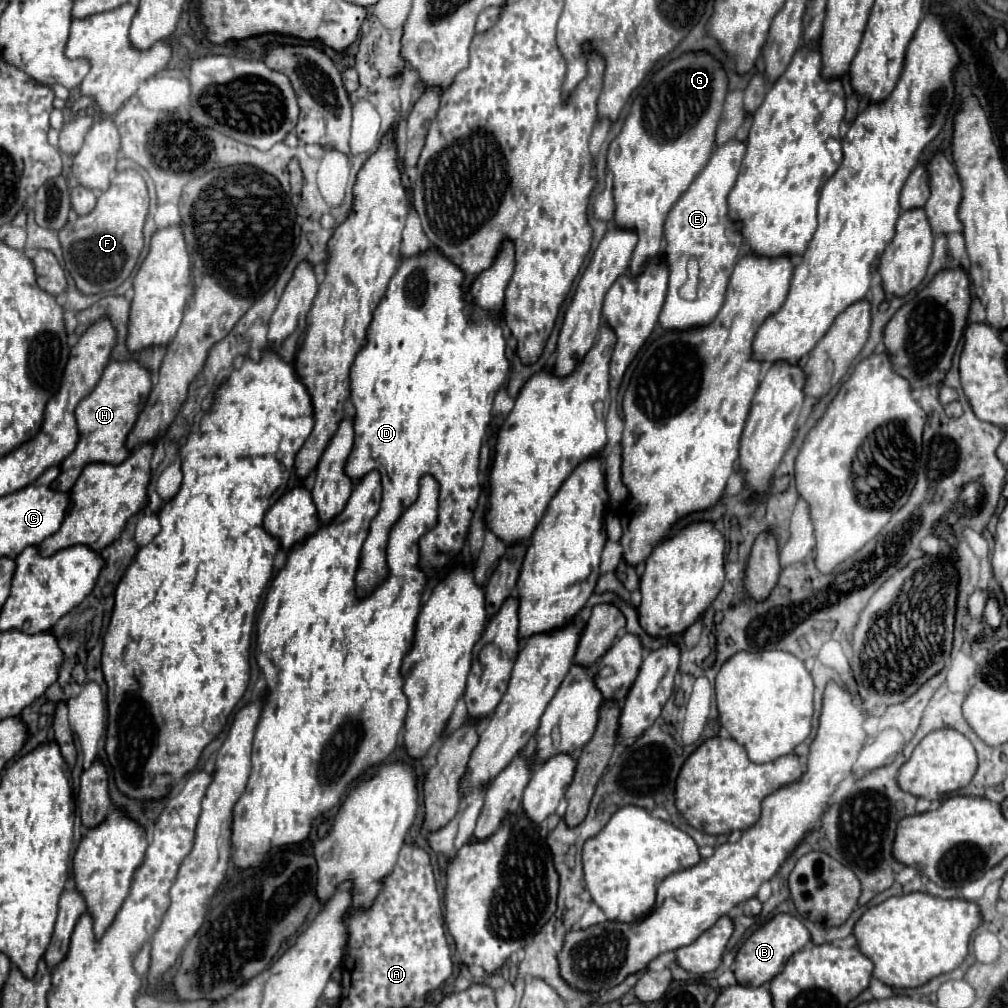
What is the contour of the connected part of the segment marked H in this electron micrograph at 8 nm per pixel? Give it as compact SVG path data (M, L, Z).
M135 360L127 362L109 362L101 374L101 380L97 382L95 390L79 402L75 410L77 418L77 430L79 430L79 442L77 448L61 462L59 476L51 484L53 490L69 492L73 484L77 482L83 468L91 462L105 462L105 464L121 464L129 450L125 446L127 434L131 432L141 408L147 402L147 396L151 392L151 374L143 366L139 366Z

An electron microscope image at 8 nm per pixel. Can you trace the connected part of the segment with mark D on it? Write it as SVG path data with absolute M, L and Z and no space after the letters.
M509 240L501 244L501 250L491 264L471 284L471 302L463 296L465 272L447 260L439 250L429 248L417 256L401 256L399 268L391 278L385 296L379 300L373 320L367 328L367 344L357 352L351 366L351 402L355 406L355 444L347 460L345 472L353 480L363 478L371 470L381 472L383 500L379 514L371 522L369 536L363 544L361 566L357 572L357 594L371 594L387 578L385 546L391 526L399 520L401 512L417 500L419 478L431 474L439 486L439 522L421 538L421 568L427 574L435 574L437 568L449 566L459 554L473 510L479 498L479 450L491 420L493 398L505 384L509 362L505 358L505 338L501 330L501 312L505 304L505 288L513 276L515 250Z

